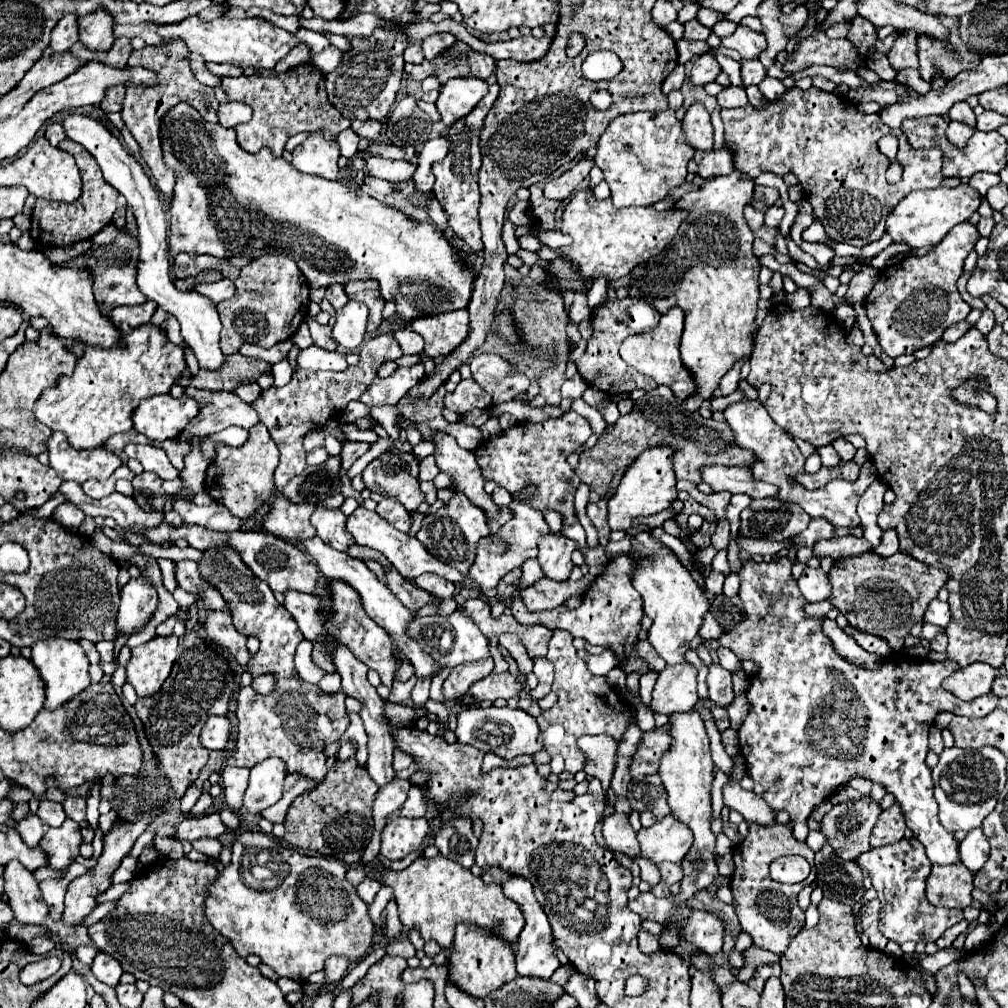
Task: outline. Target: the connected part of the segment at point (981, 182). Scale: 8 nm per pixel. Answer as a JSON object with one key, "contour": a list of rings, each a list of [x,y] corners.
{"contour":[[[977,173],[977,175],[973,175],[973,177],[971,177],[969,185],[971,185],[971,187],[975,187],[981,195],[985,195],[989,187],[997,185],[997,179],[999,179],[999,175],[993,175],[993,173]]]}

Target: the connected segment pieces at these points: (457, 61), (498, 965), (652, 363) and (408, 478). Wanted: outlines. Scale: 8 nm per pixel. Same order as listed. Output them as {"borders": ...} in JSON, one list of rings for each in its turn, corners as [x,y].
{"borders":[[[[455,41],[455,45],[447,47],[435,59],[425,59],[419,65],[405,63],[405,71],[423,81],[427,77],[437,77],[441,85],[445,85],[453,77],[481,77],[487,79],[495,71],[495,59],[491,55],[473,51],[467,43]]],[[[459,923],[453,951],[449,955],[449,983],[457,989],[465,991],[473,997],[485,997],[497,991],[501,985],[509,983],[517,975],[515,971],[515,953],[503,939],[493,937],[489,931],[473,925],[473,923]]],[[[671,307],[661,317],[659,325],[653,331],[639,333],[639,335],[631,335],[621,345],[621,359],[627,365],[635,367],[643,375],[649,375],[651,379],[655,379],[657,385],[671,387],[671,391],[675,393],[675,397],[679,401],[685,401],[689,395],[693,395],[697,391],[695,379],[693,379],[691,371],[681,363],[681,355],[679,355],[679,341],[681,341],[684,328],[684,317],[684,312],[679,307]]],[[[385,451],[365,467],[363,481],[369,491],[399,501],[407,511],[415,511],[425,501],[419,479],[415,479],[409,473],[407,463],[391,451]]]]}

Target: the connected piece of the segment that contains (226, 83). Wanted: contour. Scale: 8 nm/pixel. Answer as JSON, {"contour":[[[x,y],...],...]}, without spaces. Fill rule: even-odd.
{"contour":[[[299,65],[287,73],[273,73],[269,77],[241,75],[241,77],[221,77],[221,87],[229,101],[242,101],[253,109],[253,119],[245,125],[237,125],[237,141],[249,151],[257,153],[261,147],[269,147],[273,155],[281,155],[287,139],[301,131],[321,131],[325,139],[333,141],[343,129],[351,127],[325,95],[325,77],[315,65]]]}

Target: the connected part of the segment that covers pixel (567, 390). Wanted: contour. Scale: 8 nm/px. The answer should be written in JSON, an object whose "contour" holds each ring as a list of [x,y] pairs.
{"contour":[[[575,375],[573,379],[567,379],[567,381],[563,383],[563,387],[561,387],[561,395],[563,395],[563,399],[571,399],[571,401],[575,401],[575,399],[579,399],[579,397],[585,393],[587,387],[589,387],[589,385],[587,385],[579,375]]]}

